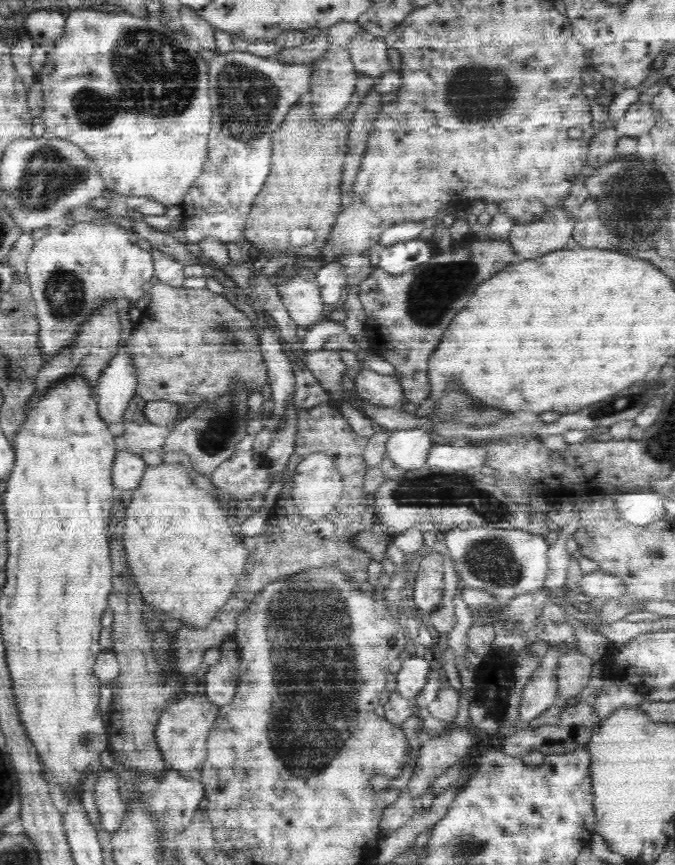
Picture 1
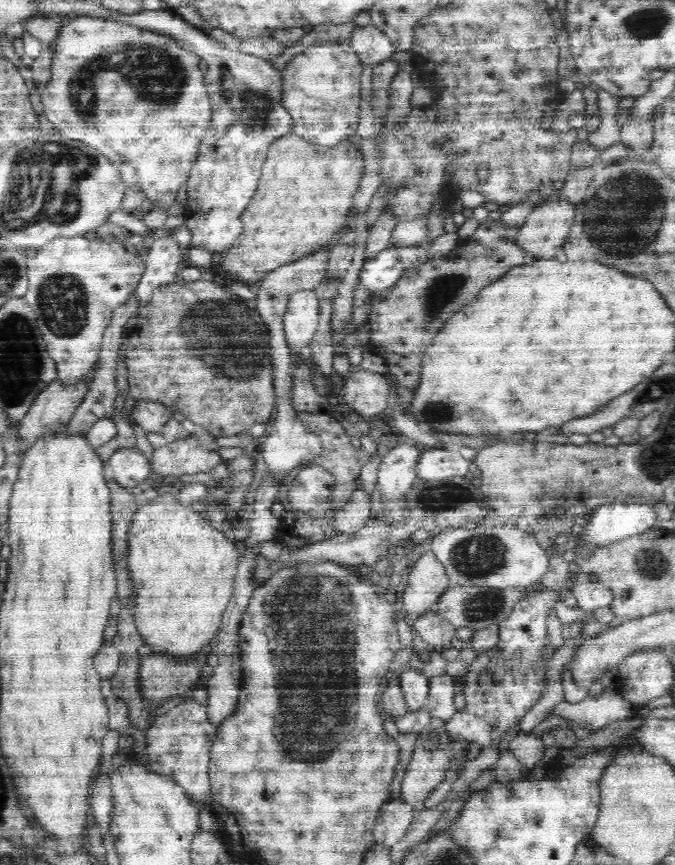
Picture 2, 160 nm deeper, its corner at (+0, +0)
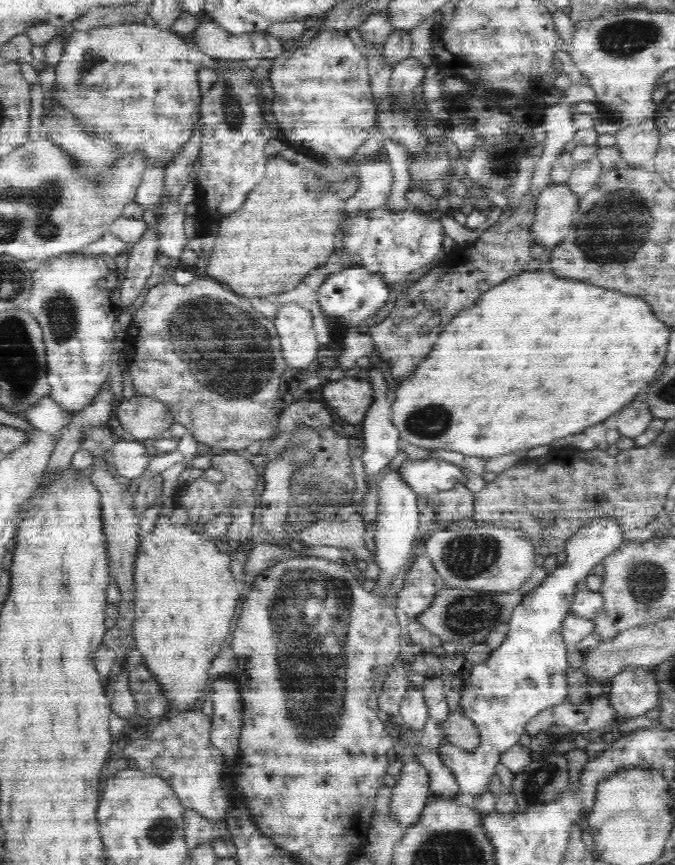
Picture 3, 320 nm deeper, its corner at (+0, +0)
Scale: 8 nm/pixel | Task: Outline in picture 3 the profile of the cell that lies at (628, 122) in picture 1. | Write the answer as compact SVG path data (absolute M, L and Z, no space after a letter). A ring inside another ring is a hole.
M646 119L622 127L615 132L615 136L615 146L620 149L623 159L633 166L646 169L652 167L659 141L659 132L654 120Z

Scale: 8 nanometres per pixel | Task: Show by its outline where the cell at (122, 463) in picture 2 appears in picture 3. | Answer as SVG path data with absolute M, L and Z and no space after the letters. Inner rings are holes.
M113 440L112 450L117 474L128 479L141 480L150 468L152 452L148 444L135 440Z

